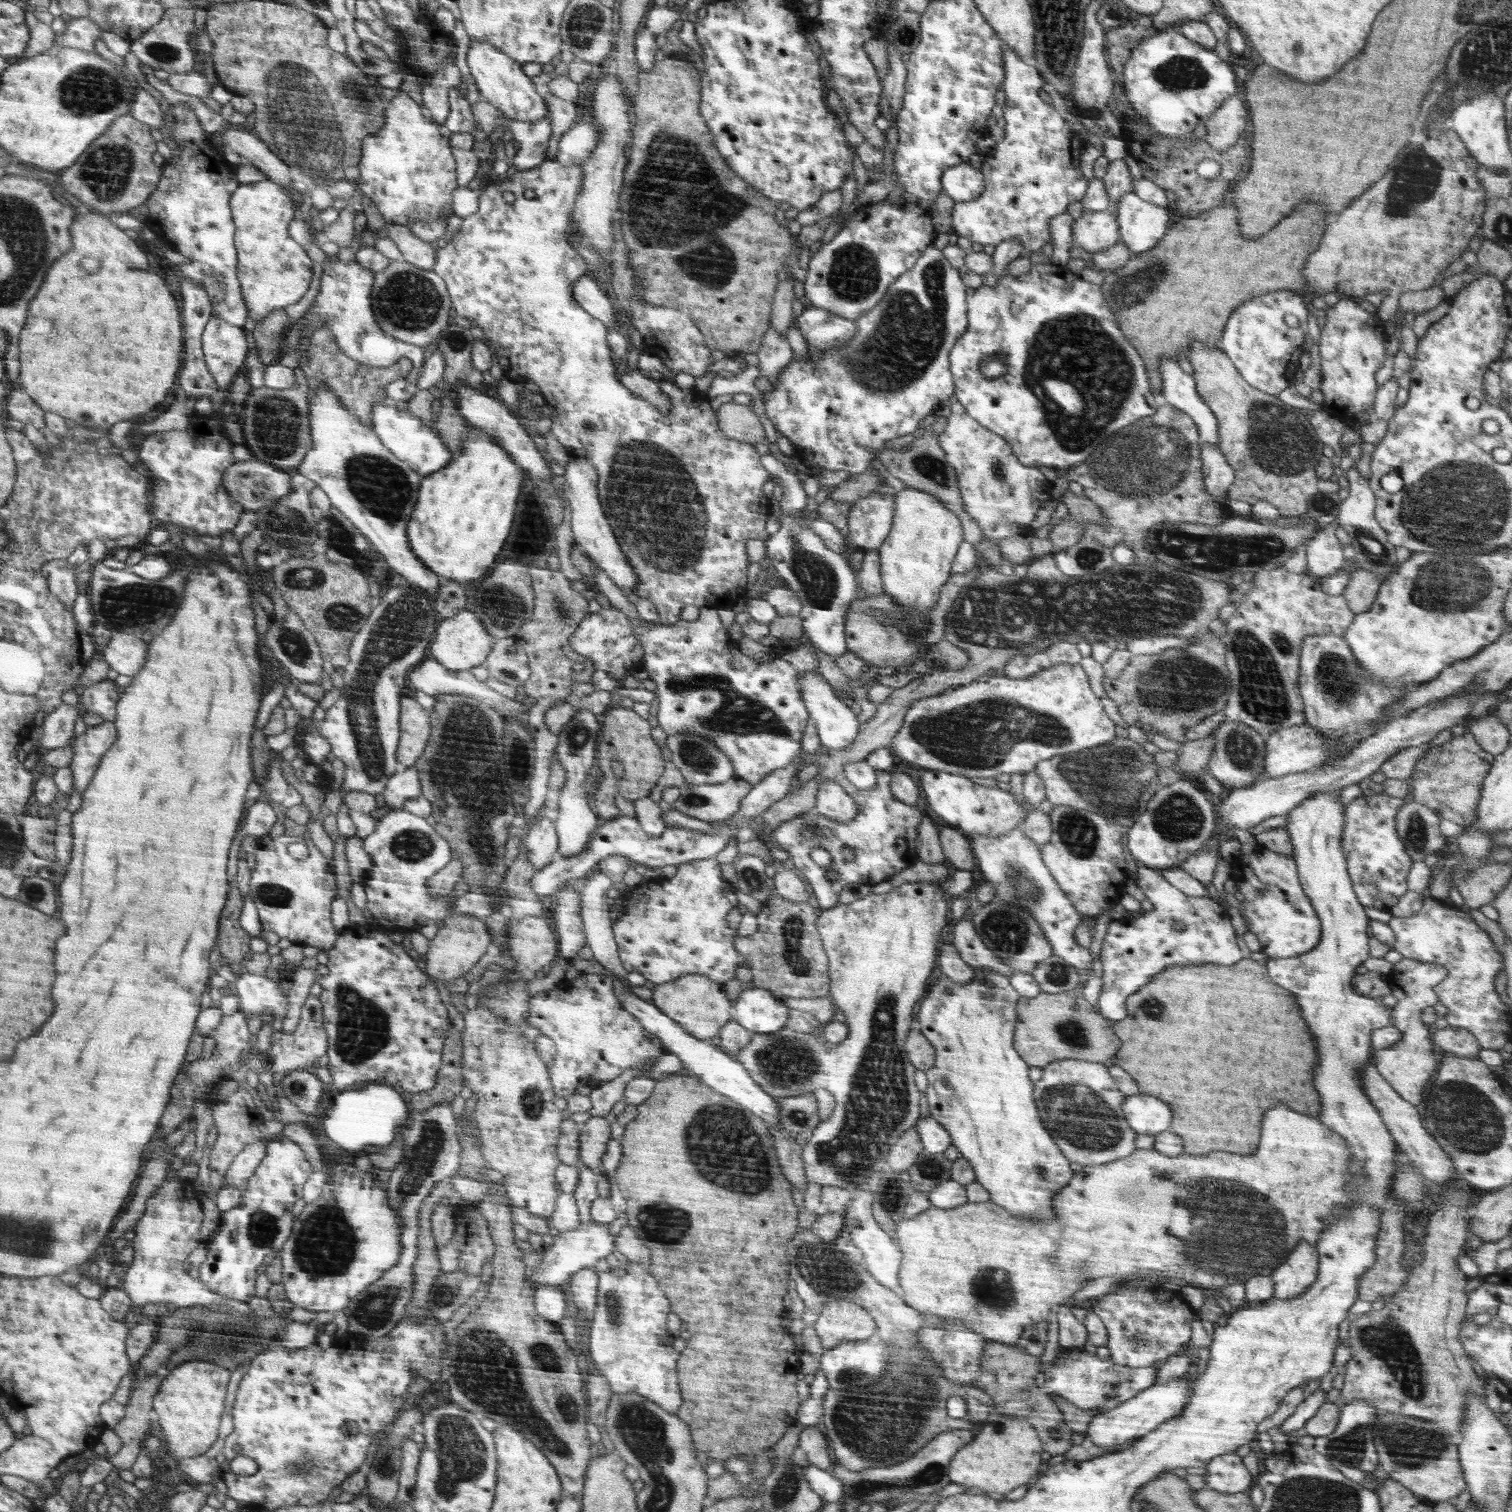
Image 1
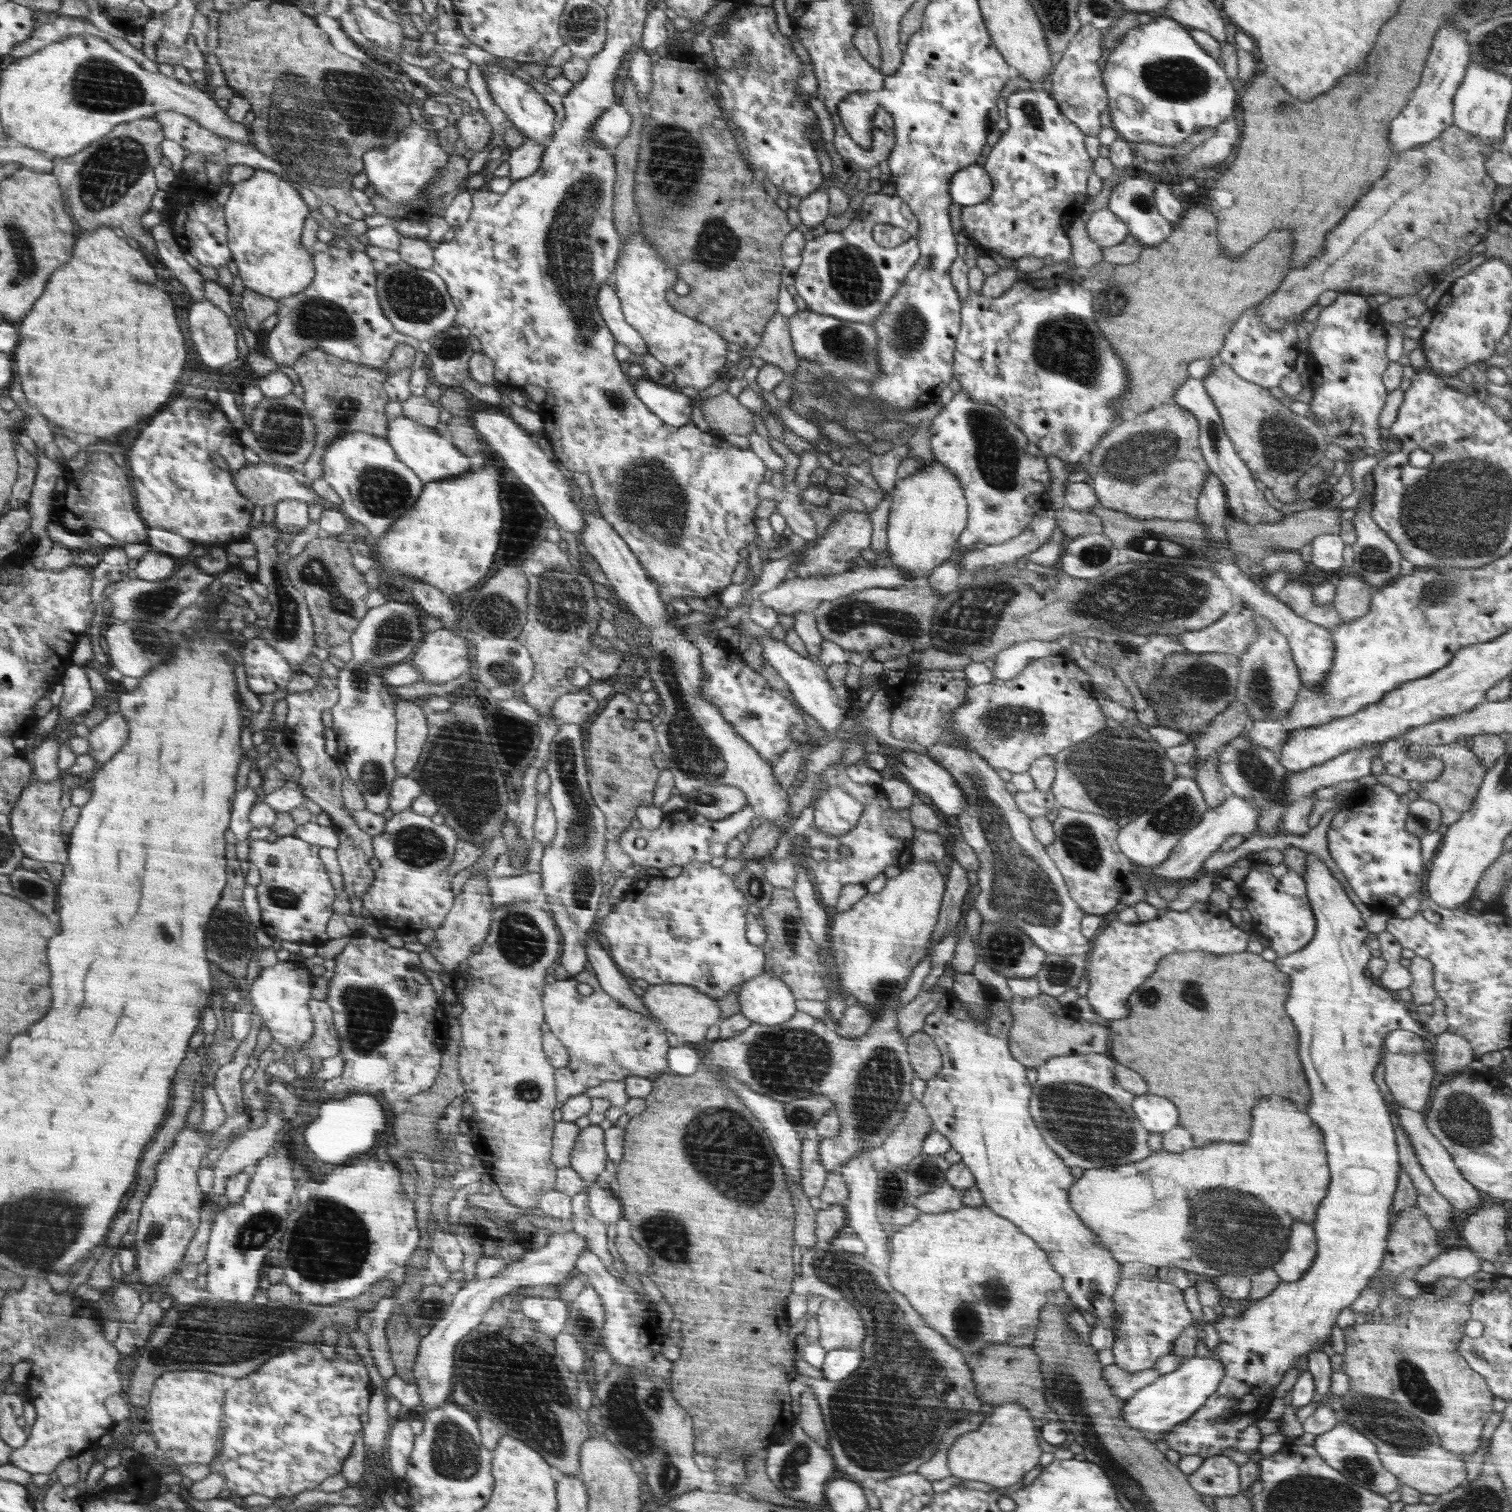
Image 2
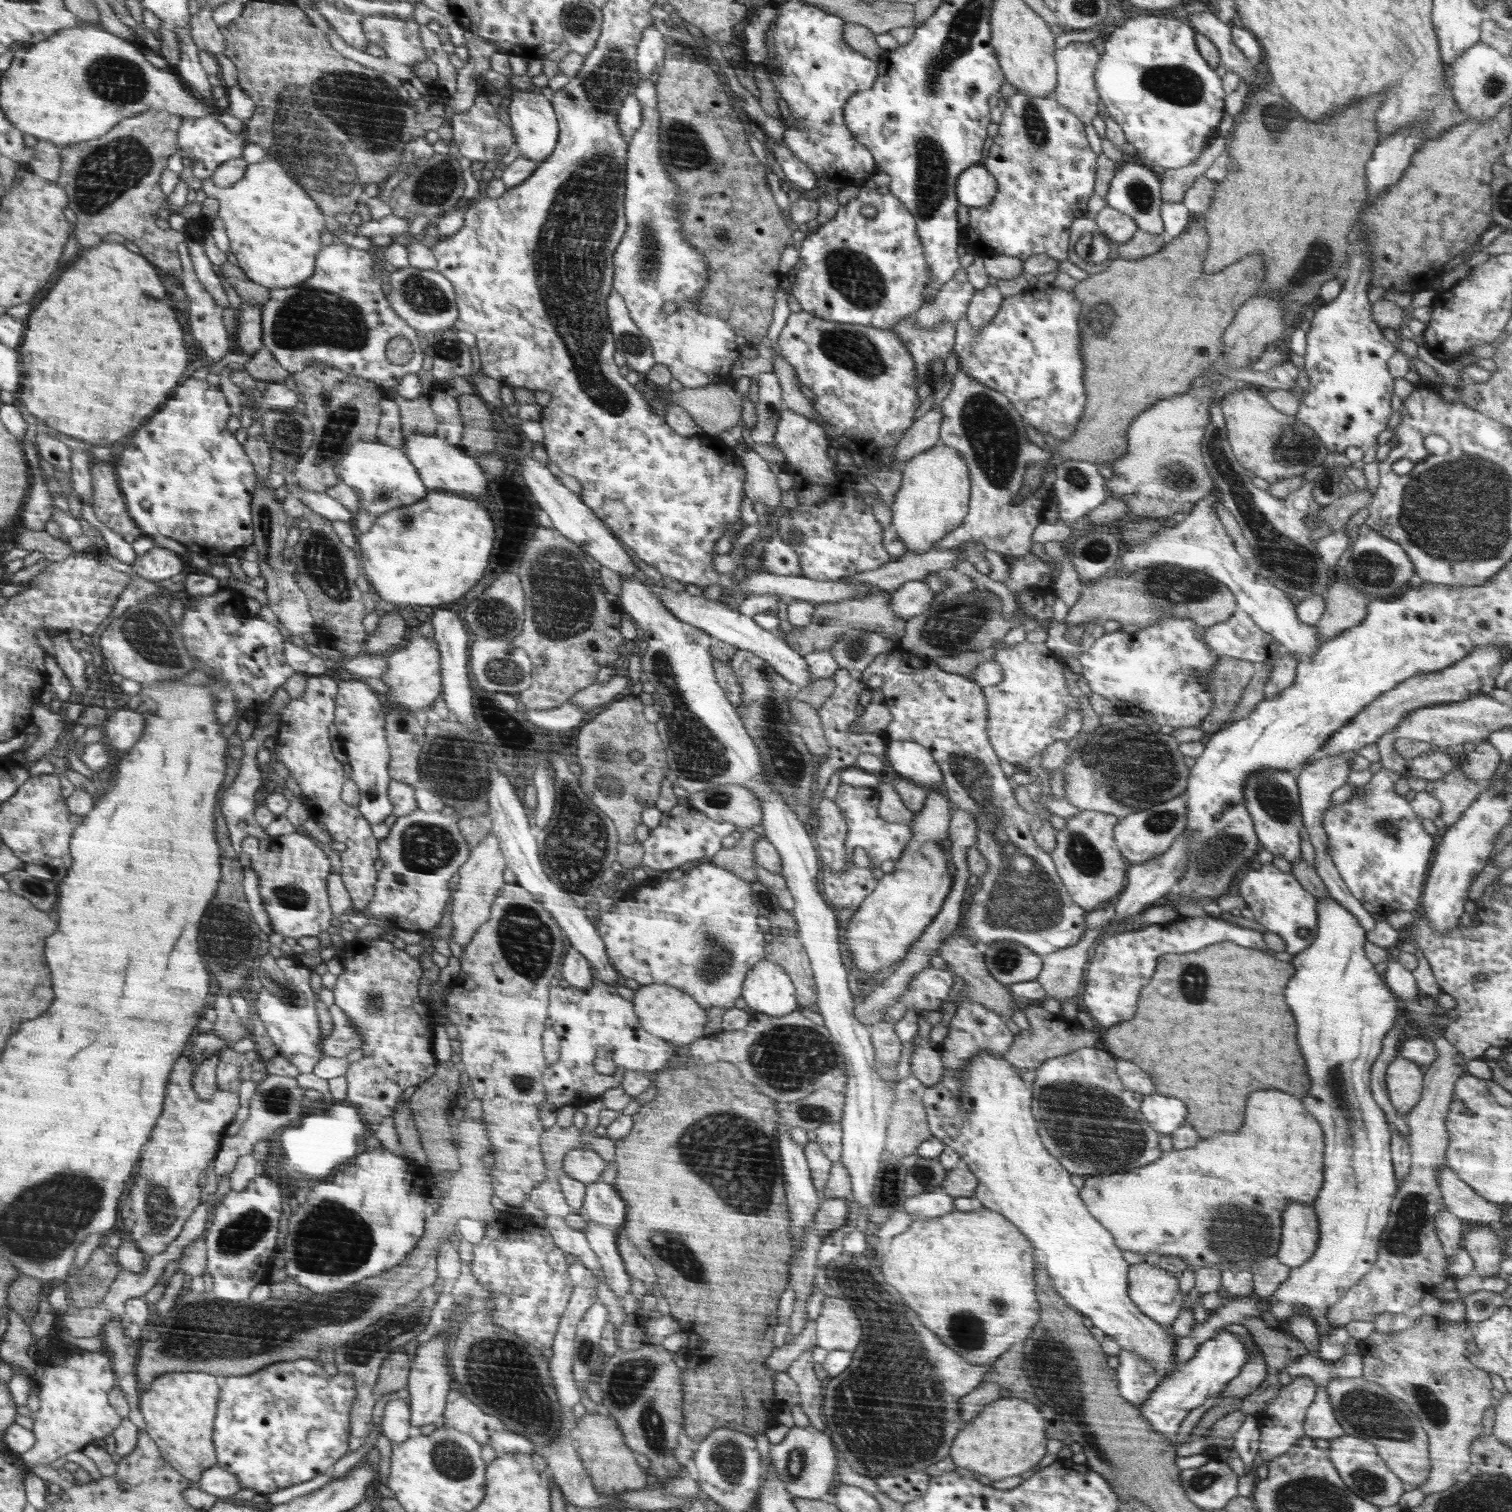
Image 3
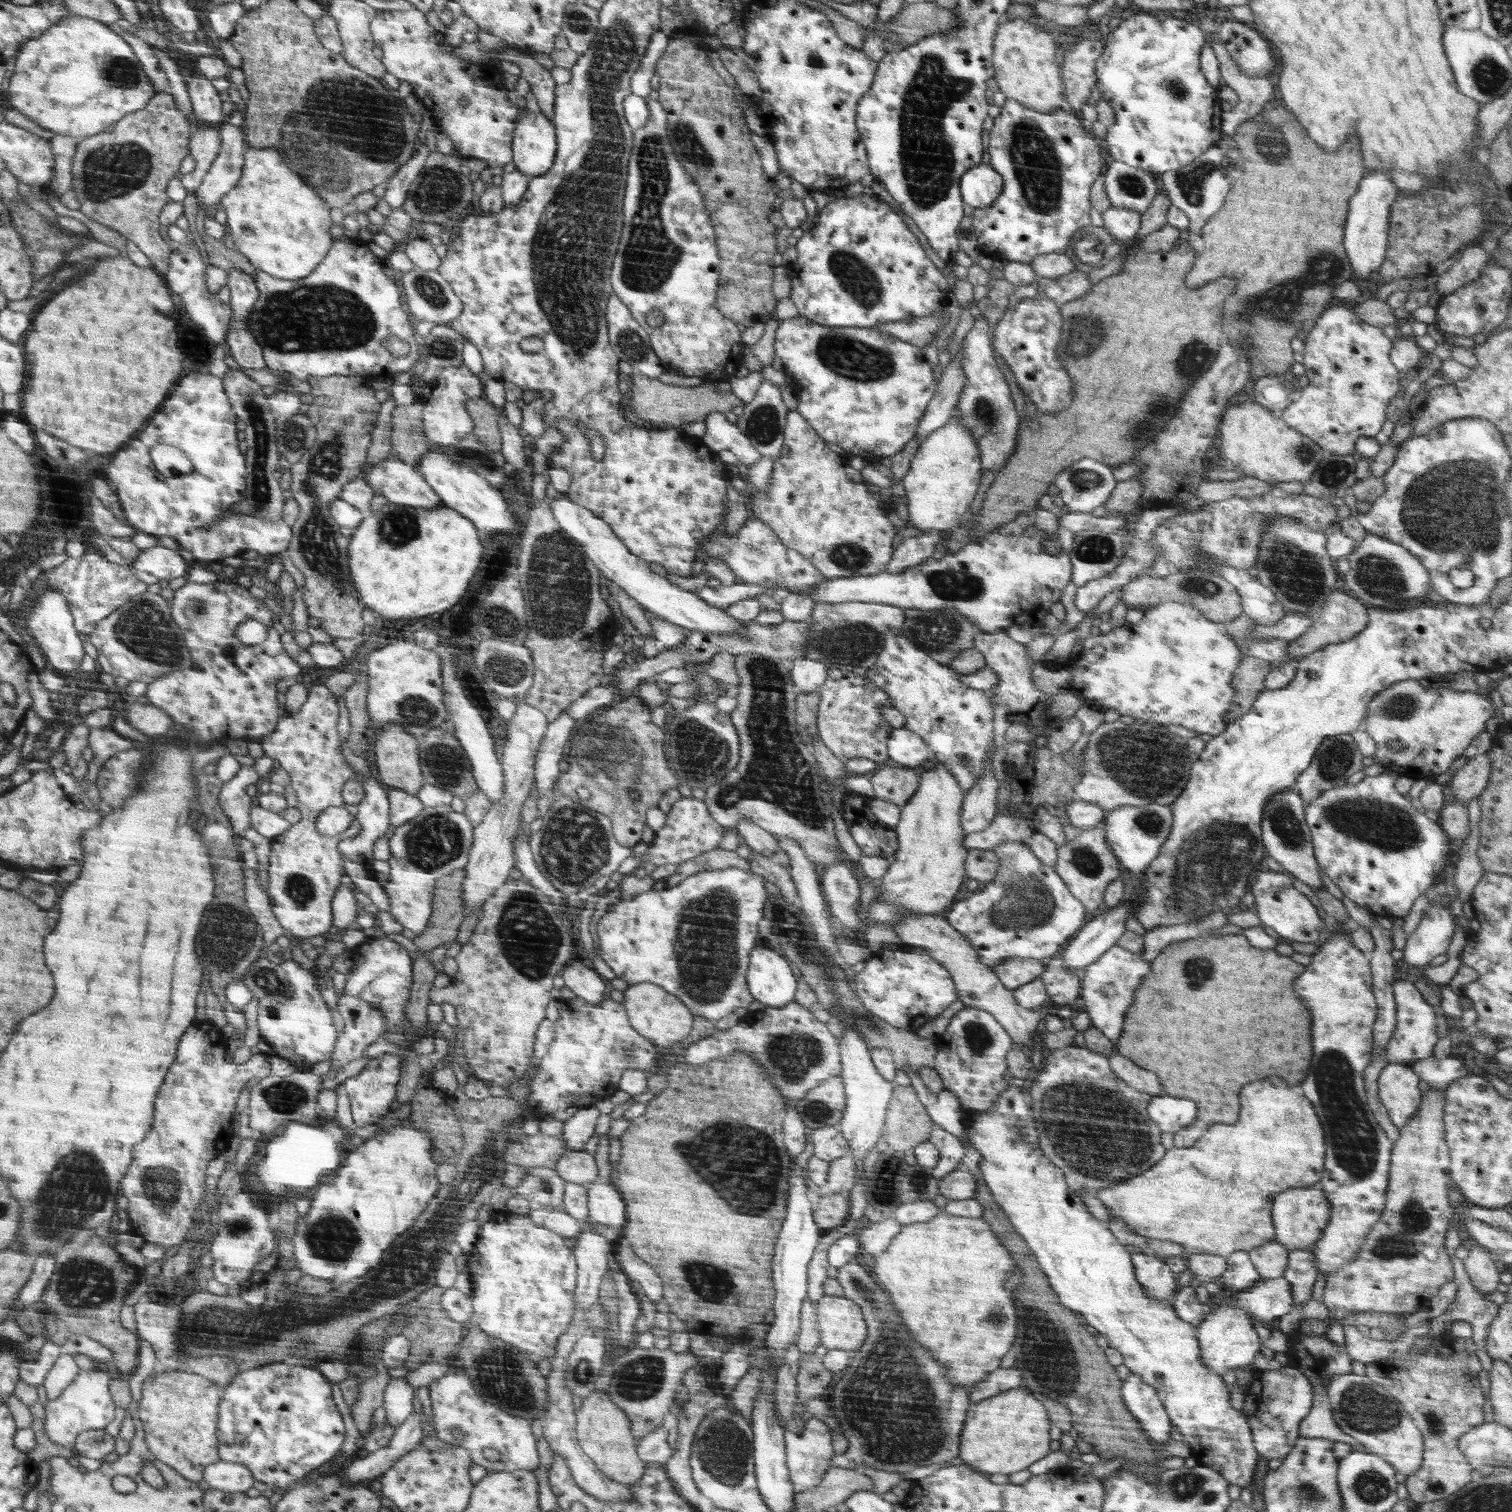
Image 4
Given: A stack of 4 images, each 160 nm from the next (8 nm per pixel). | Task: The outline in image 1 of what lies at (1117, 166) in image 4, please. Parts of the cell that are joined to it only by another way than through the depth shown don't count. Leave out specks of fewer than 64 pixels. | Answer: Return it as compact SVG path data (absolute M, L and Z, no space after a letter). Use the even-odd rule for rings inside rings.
M1129 192L1117 202L1116 214L1119 223L1119 242L1123 242L1134 254L1149 252L1152 247L1159 244L1160 239L1167 233L1171 225L1171 212L1166 208Z

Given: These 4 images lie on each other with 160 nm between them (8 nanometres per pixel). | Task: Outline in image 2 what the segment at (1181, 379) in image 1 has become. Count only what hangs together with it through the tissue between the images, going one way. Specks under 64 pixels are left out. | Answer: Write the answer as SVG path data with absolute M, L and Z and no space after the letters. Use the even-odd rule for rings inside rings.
M1189 376L1184 384L1181 384L1180 388L1176 390L1171 403L1189 410L1198 421L1198 448L1209 466L1209 472L1215 474L1225 488L1227 510L1232 519L1240 520L1248 526L1254 526L1260 523L1275 523L1287 516L1282 511L1276 511L1274 507L1269 505L1263 492L1256 488L1250 469L1246 466L1244 460L1237 455L1234 445L1227 437L1218 409L1212 398L1206 393L1202 380Z

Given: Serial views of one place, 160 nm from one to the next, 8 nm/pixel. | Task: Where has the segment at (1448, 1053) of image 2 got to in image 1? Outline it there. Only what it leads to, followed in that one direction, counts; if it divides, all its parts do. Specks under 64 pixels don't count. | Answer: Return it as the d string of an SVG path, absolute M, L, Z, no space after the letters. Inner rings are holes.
M1447 1026L1444 1029L1437 1029L1431 1039L1436 1049L1444 1050L1460 1058L1474 1059L1482 1049L1469 1030L1456 1027Z

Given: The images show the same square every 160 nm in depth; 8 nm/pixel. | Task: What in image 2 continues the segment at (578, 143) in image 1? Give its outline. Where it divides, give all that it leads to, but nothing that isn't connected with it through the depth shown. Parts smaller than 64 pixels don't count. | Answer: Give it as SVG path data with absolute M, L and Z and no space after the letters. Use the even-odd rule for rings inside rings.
M616 103L615 107L610 107L604 111L599 119L591 126L589 136L599 142L605 148L616 147L620 144L623 136L628 134L631 127L631 116L623 104Z

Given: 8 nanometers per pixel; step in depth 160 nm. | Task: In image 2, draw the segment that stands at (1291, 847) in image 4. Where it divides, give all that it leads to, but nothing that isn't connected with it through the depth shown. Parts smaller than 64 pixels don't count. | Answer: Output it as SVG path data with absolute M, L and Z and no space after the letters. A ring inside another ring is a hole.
M1240 733L1220 751L1218 758L1220 758L1218 774L1230 794L1260 808L1258 830L1265 835L1282 833L1278 824L1280 824L1286 808L1291 805L1291 802L1286 799L1286 795L1283 794L1283 786L1286 778L1291 774L1280 765L1278 755L1248 742Z

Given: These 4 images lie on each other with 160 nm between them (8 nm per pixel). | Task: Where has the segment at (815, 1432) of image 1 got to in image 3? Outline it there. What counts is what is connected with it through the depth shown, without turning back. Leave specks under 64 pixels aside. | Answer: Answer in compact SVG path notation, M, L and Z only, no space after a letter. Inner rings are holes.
M816 1344L812 1348L807 1348L785 1372L797 1384L800 1406L804 1414L808 1416L810 1424L814 1428L824 1431L826 1425L820 1414L821 1403L823 1402L823 1396L820 1393L822 1383L813 1372L815 1361L812 1359L812 1352L815 1348Z

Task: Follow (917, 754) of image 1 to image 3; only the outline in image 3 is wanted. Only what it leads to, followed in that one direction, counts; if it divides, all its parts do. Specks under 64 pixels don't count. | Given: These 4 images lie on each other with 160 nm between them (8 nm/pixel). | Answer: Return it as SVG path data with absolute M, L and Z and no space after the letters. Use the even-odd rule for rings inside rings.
M998 640L994 660L1000 663L1003 679L994 687L984 687L987 701L987 734L996 757L1017 767L1042 753L1056 741L1070 742L1082 728L1078 697L1072 695L1065 679L1063 662L1045 643L1022 641L1000 649Z

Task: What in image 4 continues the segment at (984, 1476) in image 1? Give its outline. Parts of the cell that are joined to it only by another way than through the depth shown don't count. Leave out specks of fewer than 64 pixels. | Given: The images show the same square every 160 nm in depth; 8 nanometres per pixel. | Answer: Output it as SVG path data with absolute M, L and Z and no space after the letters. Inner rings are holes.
M1022 1386L972 1403L968 1411L968 1428L960 1437L959 1457L964 1464L990 1476L1011 1475L1027 1469L1050 1452L1050 1419L1047 1408L1034 1400Z

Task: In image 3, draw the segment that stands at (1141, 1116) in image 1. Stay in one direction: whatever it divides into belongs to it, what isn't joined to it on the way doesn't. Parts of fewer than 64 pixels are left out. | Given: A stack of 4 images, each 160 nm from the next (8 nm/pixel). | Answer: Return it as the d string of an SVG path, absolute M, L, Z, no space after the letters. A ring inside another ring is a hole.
M1162 1094L1144 1096L1142 1113L1151 1127L1163 1135L1171 1135L1186 1118L1184 1102Z

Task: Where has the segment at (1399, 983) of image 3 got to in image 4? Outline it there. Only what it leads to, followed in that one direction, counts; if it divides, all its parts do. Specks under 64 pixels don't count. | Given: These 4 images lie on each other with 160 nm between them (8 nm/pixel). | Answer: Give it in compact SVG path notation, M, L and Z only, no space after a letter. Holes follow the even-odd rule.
M1398 979L1393 982L1393 995L1397 1004L1396 1028L1387 1046L1386 1058L1390 1063L1400 1062L1405 1065L1415 1060L1428 1058L1436 1049L1438 1034L1436 1033L1436 1013L1432 1006L1424 1000L1413 981Z

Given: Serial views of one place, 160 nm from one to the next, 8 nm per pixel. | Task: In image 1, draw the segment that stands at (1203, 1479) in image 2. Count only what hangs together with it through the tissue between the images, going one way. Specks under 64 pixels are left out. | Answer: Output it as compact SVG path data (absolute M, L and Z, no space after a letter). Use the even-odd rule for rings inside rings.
M1237 1453L1216 1456L1205 1465L1208 1489L1222 1494L1244 1493L1250 1490L1255 1479L1242 1463Z

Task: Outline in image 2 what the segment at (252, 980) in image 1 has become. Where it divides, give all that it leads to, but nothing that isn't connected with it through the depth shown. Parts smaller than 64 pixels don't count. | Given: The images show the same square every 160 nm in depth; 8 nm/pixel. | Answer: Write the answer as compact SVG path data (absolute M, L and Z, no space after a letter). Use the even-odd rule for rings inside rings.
M288 960L261 970L247 989L248 996L245 1004L257 1010L264 1024L269 1028L273 1040L278 1041L284 1048L290 1048L296 1061L294 1071L297 1079L302 1076L312 1076L312 1072L316 1072L316 1064L312 1063L312 1057L301 1052L301 1048L304 1044L308 1044L308 1039L315 1032L310 1000L313 999L312 984L316 984L316 977L303 965L302 961Z

